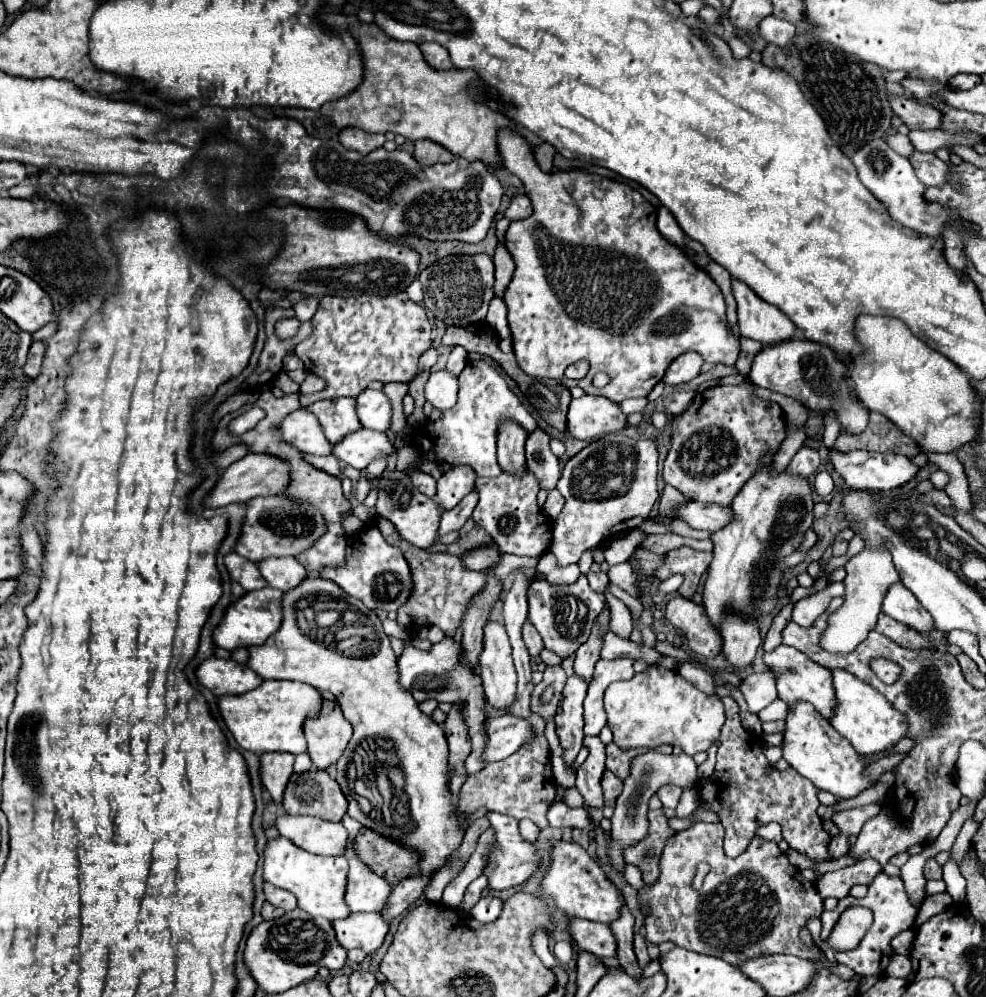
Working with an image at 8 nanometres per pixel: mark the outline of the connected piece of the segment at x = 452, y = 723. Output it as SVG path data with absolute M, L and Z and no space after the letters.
M452 706L446 722L444 722L444 730L446 730L446 738L448 738L448 746L450 746L450 772L452 772L452 794L456 796L462 788L462 784L466 782L466 768L464 762L470 754L470 736L466 730L466 724L462 722L462 714L458 706Z

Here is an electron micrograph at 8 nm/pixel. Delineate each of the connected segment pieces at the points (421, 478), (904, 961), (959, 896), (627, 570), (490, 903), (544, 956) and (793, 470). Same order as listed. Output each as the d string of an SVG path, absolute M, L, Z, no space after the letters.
M414 470L414 472L410 472L410 478L412 478L412 484L414 484L424 496L428 496L428 498L434 498L434 496L436 496L436 480L434 480L432 476L428 476L428 474L420 472L420 470Z
M894 954L886 968L886 976L894 978L906 978L910 972L912 972L912 960L908 954Z
M948 860L948 864L944 866L944 882L946 882L946 886L948 886L948 894L950 894L956 902L964 900L964 896L966 896L966 880L964 880L964 876L960 874L958 866L954 864L954 860Z
M623 562L618 565L610 566L608 571L610 583L622 588L628 592L632 598L638 600L638 590L636 590L636 576L629 562Z
M484 896L478 900L478 904L472 908L472 916L482 922L482 924L488 924L488 922L494 922L498 916L500 916L500 910L502 910L502 902L498 898L490 898L490 896Z
M536 932L532 940L534 940L534 950L536 950L538 958L544 962L544 966L548 966L548 968L558 966L558 960L556 960L556 956L552 954L552 950L548 946L548 936L542 934L542 932Z
M802 446L800 452L792 458L792 462L788 464L786 472L792 476L802 476L802 478L810 478L812 474L816 474L820 466L820 456L818 450L810 450L808 446Z

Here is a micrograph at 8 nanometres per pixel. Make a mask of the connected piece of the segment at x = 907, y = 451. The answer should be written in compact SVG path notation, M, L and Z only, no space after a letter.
M870 412L870 424L862 434L850 436L850 434L842 432L836 438L832 450L840 450L840 452L852 452L852 450L894 452L894 454L902 454L908 458L912 458L920 452L918 444L912 438L902 434L894 422L890 422L886 416L882 416L878 412Z

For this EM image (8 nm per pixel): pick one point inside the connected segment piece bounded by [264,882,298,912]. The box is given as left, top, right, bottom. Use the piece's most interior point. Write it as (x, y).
(283, 899)

